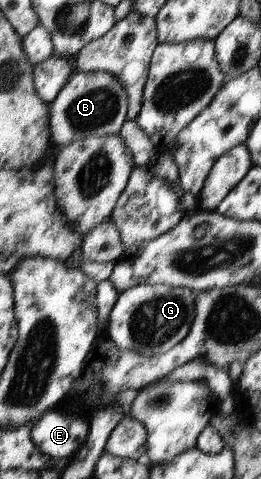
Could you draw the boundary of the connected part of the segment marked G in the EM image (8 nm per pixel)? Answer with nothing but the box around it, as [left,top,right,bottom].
[107,284,195,356]

